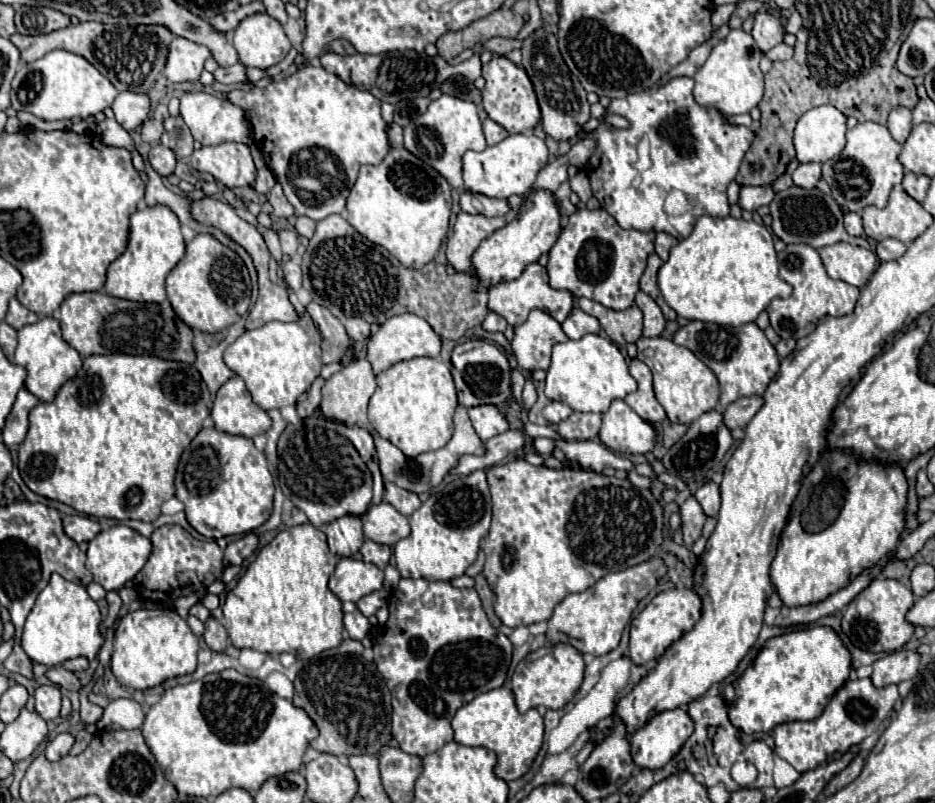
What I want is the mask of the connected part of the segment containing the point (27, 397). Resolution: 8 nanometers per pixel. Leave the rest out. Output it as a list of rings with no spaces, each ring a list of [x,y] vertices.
[[[21,389],[17,393],[17,399],[13,403],[11,413],[7,415],[5,427],[3,427],[3,443],[5,445],[19,445],[23,443],[27,429],[29,429],[29,411],[39,403],[35,395],[31,395],[27,389]]]

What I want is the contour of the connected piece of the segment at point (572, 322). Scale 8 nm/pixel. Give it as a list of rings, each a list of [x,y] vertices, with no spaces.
[[[575,309],[575,311],[565,319],[563,331],[565,331],[565,335],[567,335],[569,339],[581,339],[581,337],[587,335],[587,333],[601,333],[601,323],[599,323],[595,317],[583,313],[581,309]]]

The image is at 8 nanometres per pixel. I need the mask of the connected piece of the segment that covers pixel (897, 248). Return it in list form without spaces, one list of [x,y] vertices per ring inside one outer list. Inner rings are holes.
[[[883,239],[877,243],[877,255],[881,261],[893,261],[899,259],[905,253],[905,245],[897,239]]]

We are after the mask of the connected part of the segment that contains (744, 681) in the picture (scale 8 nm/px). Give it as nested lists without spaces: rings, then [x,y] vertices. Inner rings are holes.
[[[813,625],[783,633],[765,643],[755,663],[739,677],[739,689],[729,705],[731,723],[743,733],[773,731],[783,721],[817,719],[833,693],[849,679],[851,653],[831,627]]]

